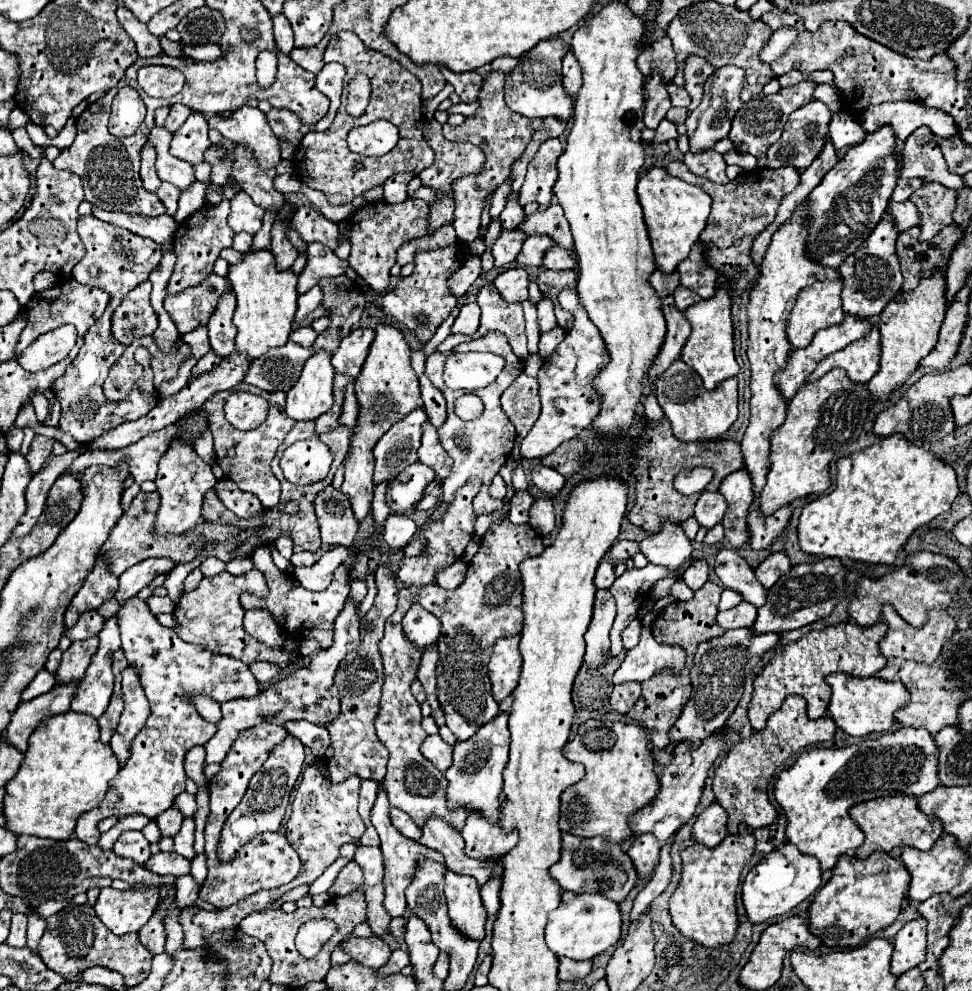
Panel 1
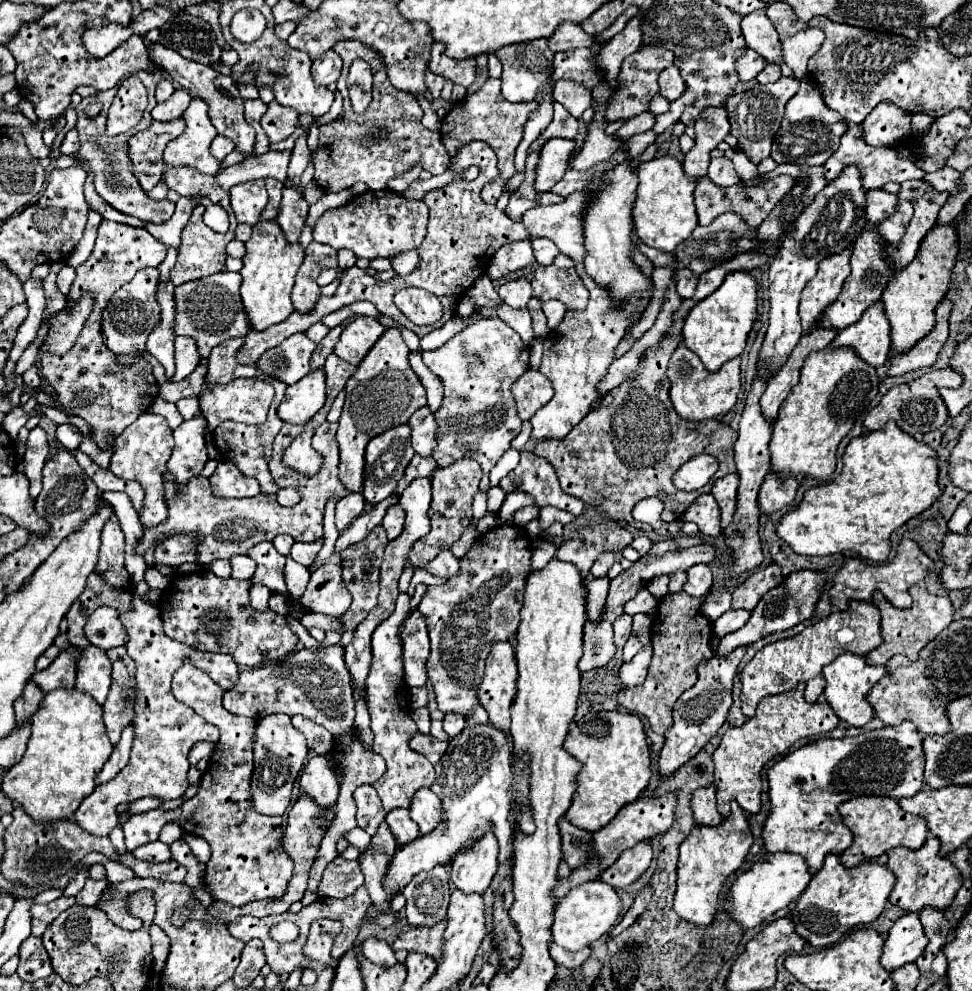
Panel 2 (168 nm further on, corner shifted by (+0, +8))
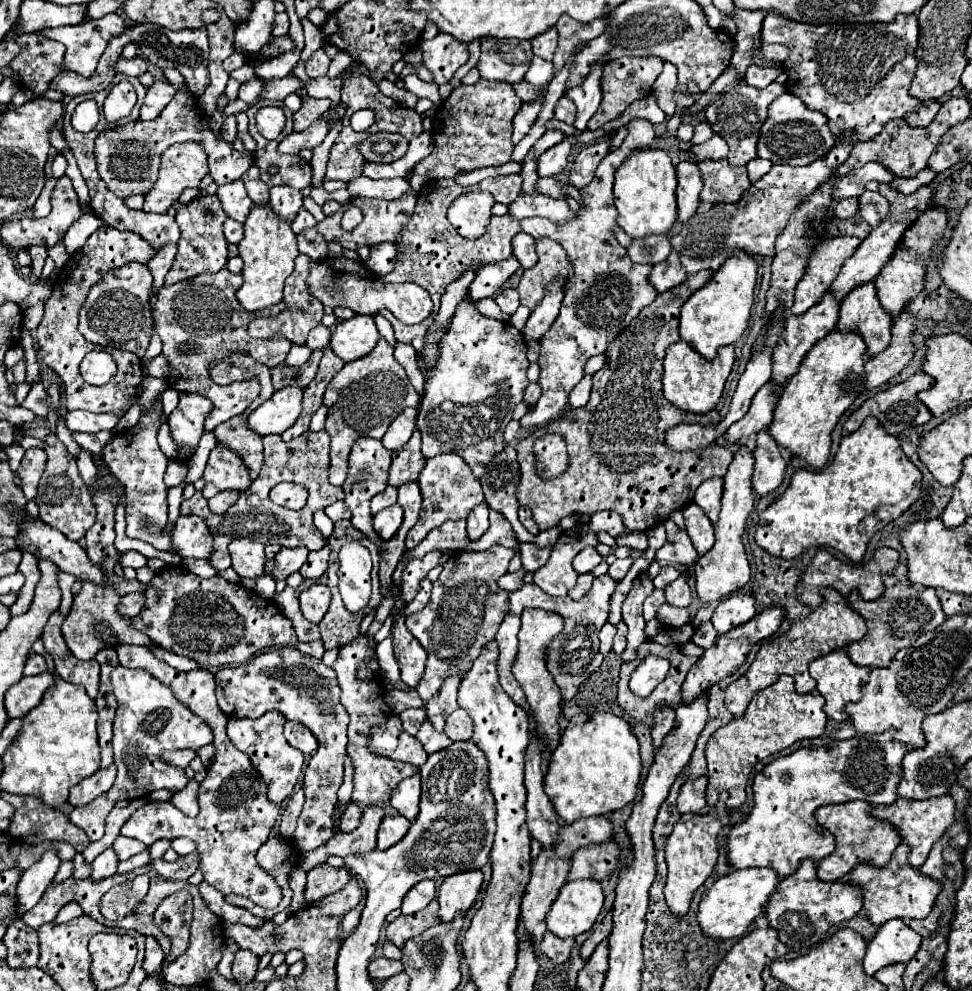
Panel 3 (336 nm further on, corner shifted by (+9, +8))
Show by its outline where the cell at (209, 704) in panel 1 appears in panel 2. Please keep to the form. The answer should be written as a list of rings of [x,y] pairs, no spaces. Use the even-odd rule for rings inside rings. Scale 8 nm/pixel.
[[[184,665],[174,673],[172,693],[178,701],[192,707],[208,723],[216,725],[220,729],[220,741],[216,743],[216,751],[206,773],[202,775],[198,795],[172,811],[154,809],[132,815],[124,825],[126,849],[134,851],[142,843],[156,841],[160,829],[174,821],[182,827],[182,831],[208,841],[212,855],[206,863],[208,867],[204,887],[212,893],[214,899],[232,905],[246,905],[260,899],[280,899],[288,889],[288,881],[292,879],[292,859],[280,851],[280,835],[284,833],[282,817],[260,815],[252,809],[250,779],[254,771],[252,741],[256,721],[228,713],[222,707],[220,685],[192,665]]]

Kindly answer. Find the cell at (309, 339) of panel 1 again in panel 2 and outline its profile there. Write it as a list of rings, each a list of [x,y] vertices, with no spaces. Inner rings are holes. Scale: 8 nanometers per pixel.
[[[320,321],[320,323],[314,323],[314,325],[306,331],[306,335],[308,335],[308,339],[320,343],[320,341],[328,335],[328,331],[330,331],[330,327],[326,327],[326,325]]]

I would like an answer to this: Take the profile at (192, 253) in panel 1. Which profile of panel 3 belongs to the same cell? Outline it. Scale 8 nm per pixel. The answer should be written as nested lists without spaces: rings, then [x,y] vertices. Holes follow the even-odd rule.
[[[203,195],[203,197],[195,197],[193,201],[189,203],[181,203],[181,201],[175,201],[173,207],[177,209],[177,225],[181,229],[181,239],[179,239],[179,251],[177,251],[177,257],[173,261],[173,267],[171,271],[165,275],[165,285],[173,285],[177,281],[183,281],[183,279],[191,279],[195,275],[201,275],[201,273],[217,273],[221,271],[225,265],[227,265],[227,239],[223,235],[223,223],[227,219],[225,211],[221,209],[221,203],[217,199],[217,195]],[[205,209],[213,211],[213,219],[205,219]]]

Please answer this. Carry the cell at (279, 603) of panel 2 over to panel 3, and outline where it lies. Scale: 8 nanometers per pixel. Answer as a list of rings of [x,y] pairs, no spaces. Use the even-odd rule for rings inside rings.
[[[261,575],[257,581],[255,581],[255,593],[263,599],[273,599],[275,597],[275,581],[269,579],[267,575]]]

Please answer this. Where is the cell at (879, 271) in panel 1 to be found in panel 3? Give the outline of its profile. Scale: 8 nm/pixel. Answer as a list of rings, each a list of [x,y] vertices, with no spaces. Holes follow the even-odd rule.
[[[825,293],[821,297],[821,301],[811,307],[807,313],[803,315],[787,315],[787,323],[785,323],[785,335],[779,339],[775,351],[773,351],[773,377],[777,383],[783,383],[785,379],[789,379],[791,375],[795,375],[795,371],[799,369],[801,359],[805,357],[805,353],[825,335],[829,335],[829,331],[835,329],[837,321],[839,321],[839,307],[841,301],[837,301],[833,297],[833,293]]]

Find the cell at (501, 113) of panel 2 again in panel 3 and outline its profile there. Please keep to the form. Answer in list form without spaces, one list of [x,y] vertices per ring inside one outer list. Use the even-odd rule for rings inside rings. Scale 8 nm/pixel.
[[[479,79],[475,85],[461,85],[453,89],[433,117],[433,153],[415,165],[415,173],[431,175],[433,179],[455,177],[459,171],[475,167],[505,165],[511,161],[511,119],[519,111],[521,99],[507,83]]]

